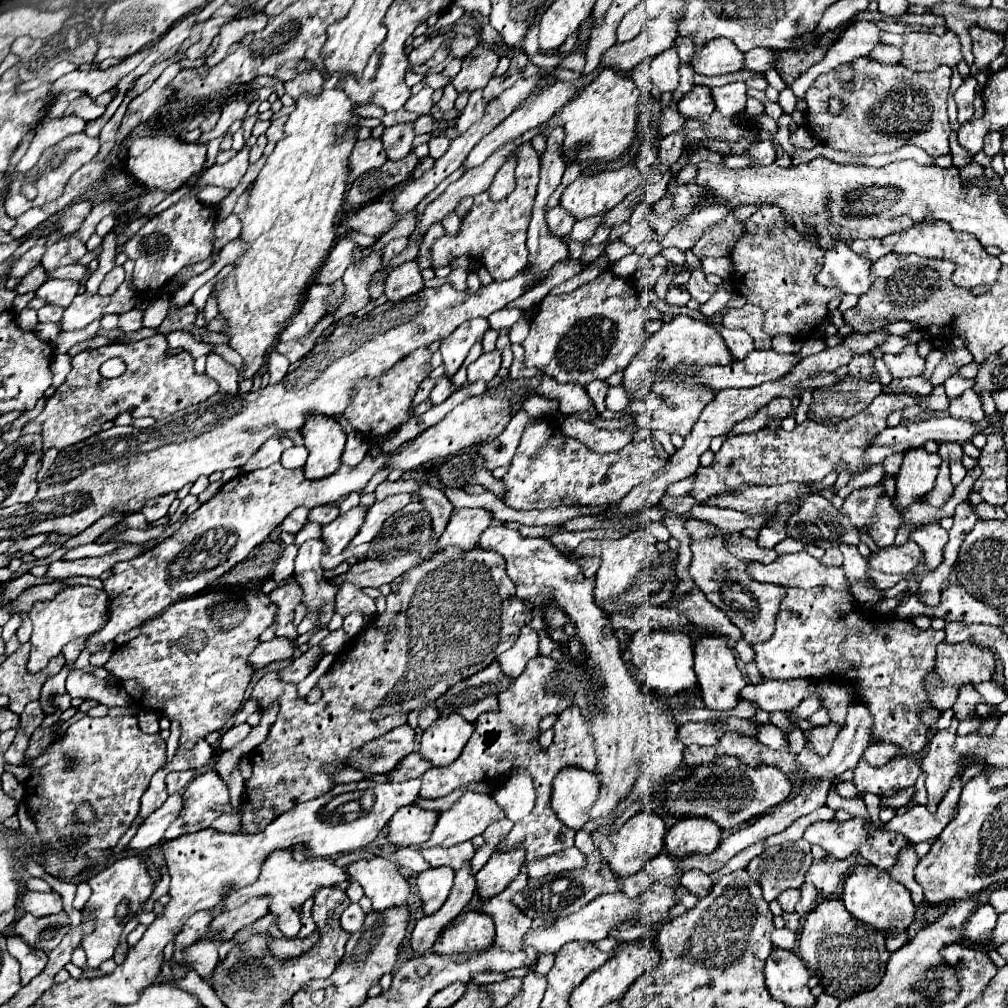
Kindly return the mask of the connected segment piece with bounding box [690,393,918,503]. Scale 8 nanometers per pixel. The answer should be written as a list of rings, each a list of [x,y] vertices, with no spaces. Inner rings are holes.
[[[880,393],[864,409],[864,413],[858,413],[848,421],[840,421],[836,425],[822,425],[806,419],[792,431],[772,431],[764,427],[756,433],[734,435],[722,443],[718,453],[714,453],[712,465],[700,465],[700,469],[696,469],[696,473],[692,475],[694,487],[690,489],[690,495],[696,497],[700,503],[706,503],[706,499],[724,491],[740,491],[742,485],[782,485],[788,481],[810,483],[824,479],[832,471],[848,471],[850,475],[854,475],[862,469],[862,455],[866,447],[886,427],[886,417],[896,409],[902,411],[908,405],[918,405],[918,401],[910,395]]]

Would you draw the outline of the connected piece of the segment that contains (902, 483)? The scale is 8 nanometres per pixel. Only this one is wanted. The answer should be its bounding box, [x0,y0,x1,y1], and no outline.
[894,449,940,511]

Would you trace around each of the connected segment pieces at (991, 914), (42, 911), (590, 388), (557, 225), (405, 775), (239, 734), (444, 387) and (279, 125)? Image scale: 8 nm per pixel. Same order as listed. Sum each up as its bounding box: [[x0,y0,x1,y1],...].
[[964,903,998,943],[18,891,62,917],[586,381,610,413],[546,205,574,237],[386,753,432,781],[220,723,250,749],[430,377,458,405],[266,115,288,143]]

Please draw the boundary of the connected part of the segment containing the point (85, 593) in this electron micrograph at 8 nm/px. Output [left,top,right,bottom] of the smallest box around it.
[28,587,108,673]

